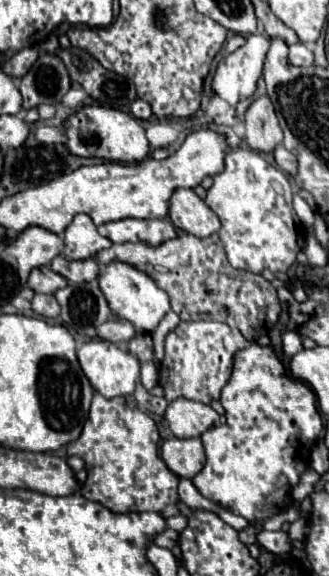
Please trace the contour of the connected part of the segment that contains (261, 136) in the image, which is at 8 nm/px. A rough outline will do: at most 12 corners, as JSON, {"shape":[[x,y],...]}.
{"shape":[[270,98],[246,112],[244,140],[252,150],[272,152],[282,128]]}

